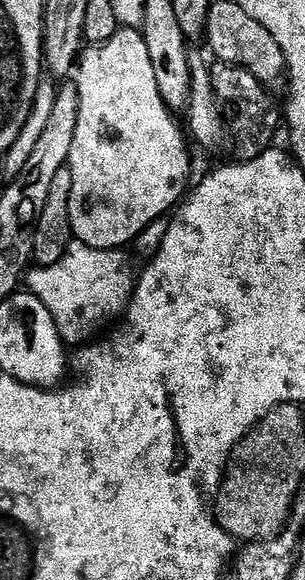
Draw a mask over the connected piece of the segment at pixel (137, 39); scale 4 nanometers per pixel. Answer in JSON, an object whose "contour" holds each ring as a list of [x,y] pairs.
{"contour":[[[121,28],[107,43],[86,47],[75,72],[75,83],[79,94],[79,118],[75,126],[75,142],[71,142],[71,154],[67,165],[71,170],[69,213],[71,214],[73,240],[92,248],[121,250],[126,247],[124,244],[132,245],[154,219],[166,215],[186,195],[187,189],[190,187],[189,175],[193,172],[193,164],[189,161],[189,148],[185,145],[187,136],[182,125],[181,128],[177,125],[177,120],[173,117],[176,115],[165,105],[163,94],[159,92],[159,82],[155,82],[155,66],[151,66],[151,54],[147,54],[147,42],[141,36],[140,31]]]}

